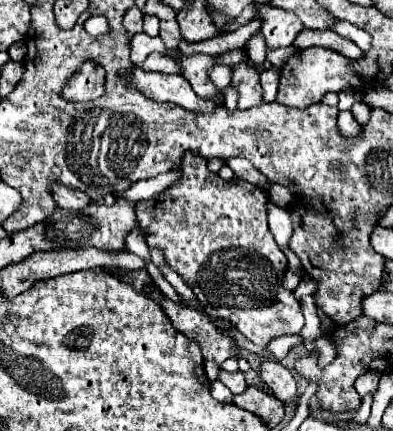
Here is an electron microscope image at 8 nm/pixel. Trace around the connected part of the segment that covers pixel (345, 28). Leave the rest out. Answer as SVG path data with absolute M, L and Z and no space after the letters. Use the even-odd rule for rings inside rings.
M340 21L340 23L336 23L334 27L332 27L332 31L336 31L338 35L342 35L342 37L346 37L346 39L350 39L350 41L354 41L364 53L368 53L370 51L370 43L372 43L372 37L366 33L366 31L362 31L362 29L358 29L358 27L354 27L354 25L350 25L350 23L346 23L346 21Z

